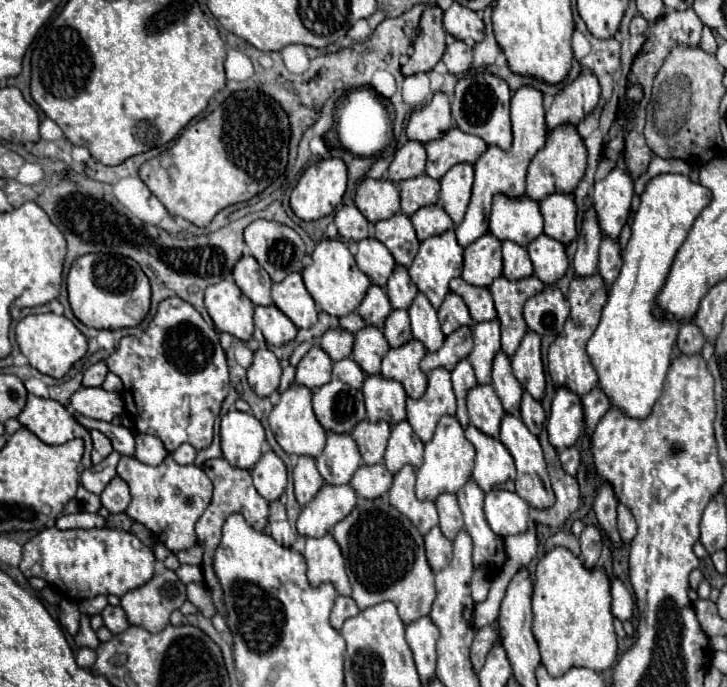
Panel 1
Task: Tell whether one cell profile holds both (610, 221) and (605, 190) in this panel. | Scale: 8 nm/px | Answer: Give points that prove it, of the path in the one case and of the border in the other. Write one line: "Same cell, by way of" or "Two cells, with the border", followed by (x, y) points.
Same cell, by way of (608, 206)

